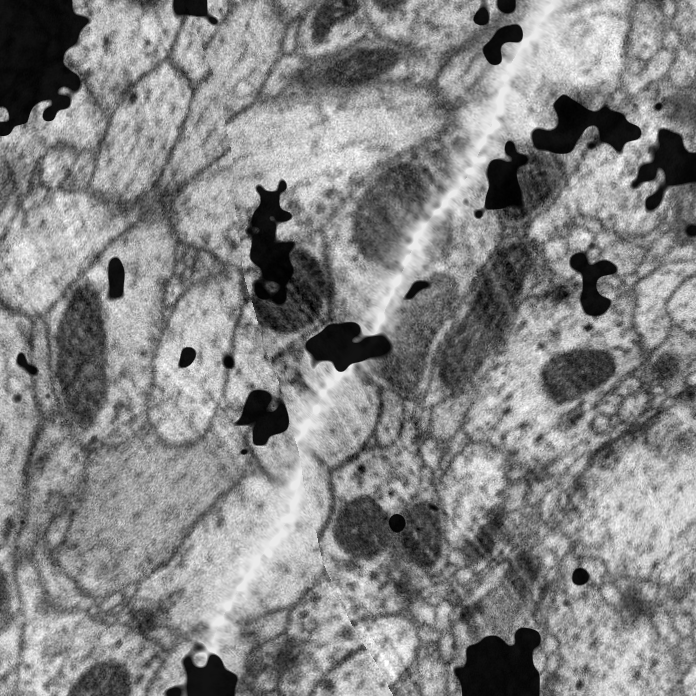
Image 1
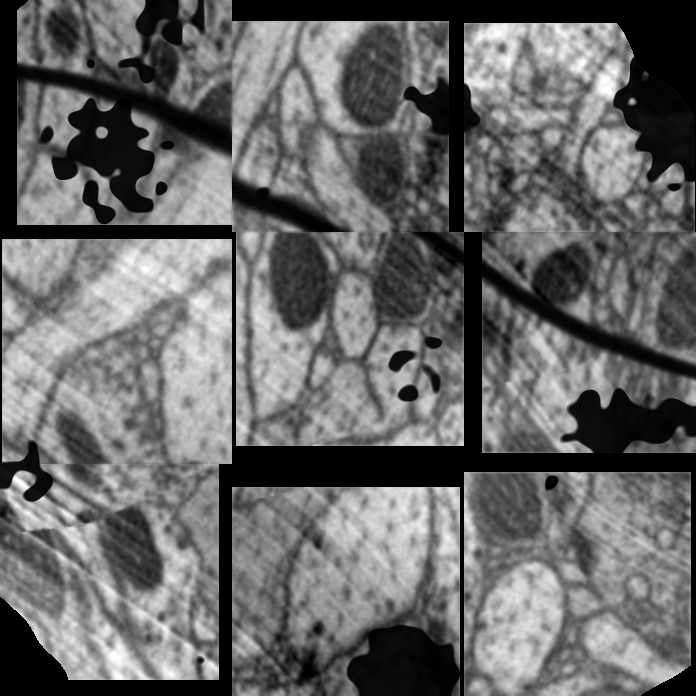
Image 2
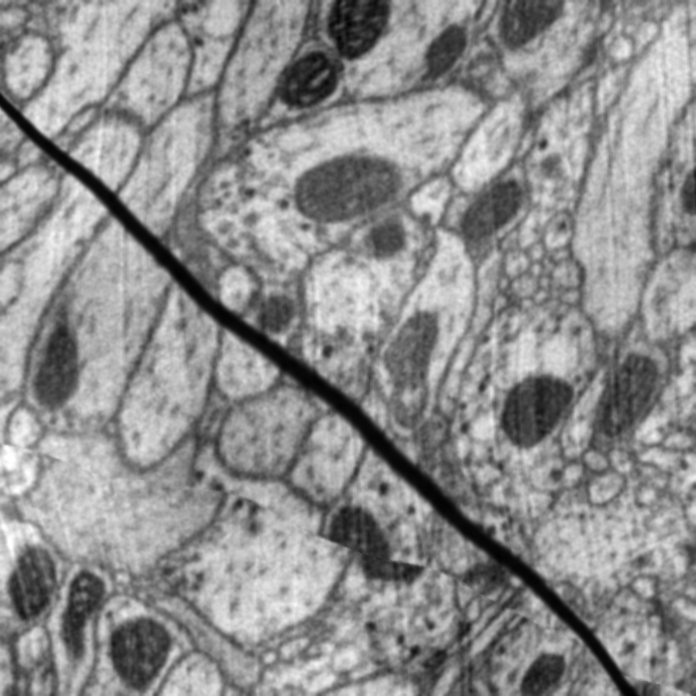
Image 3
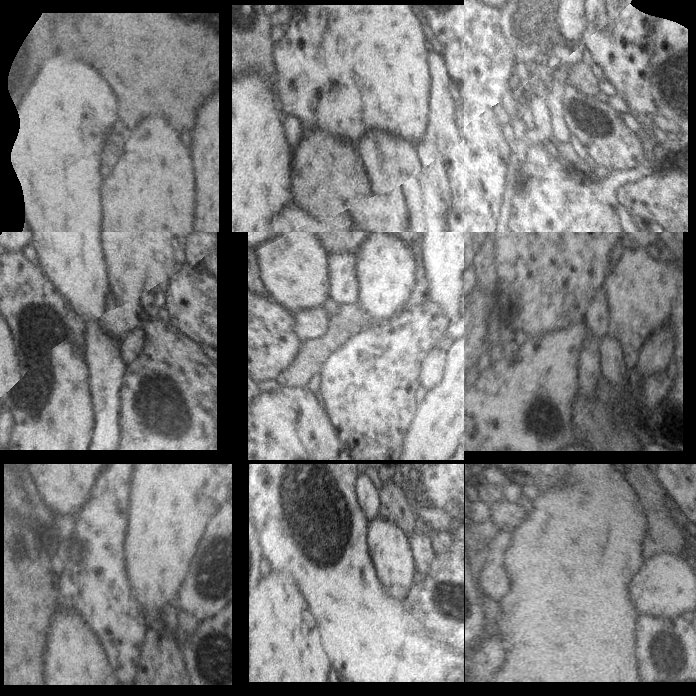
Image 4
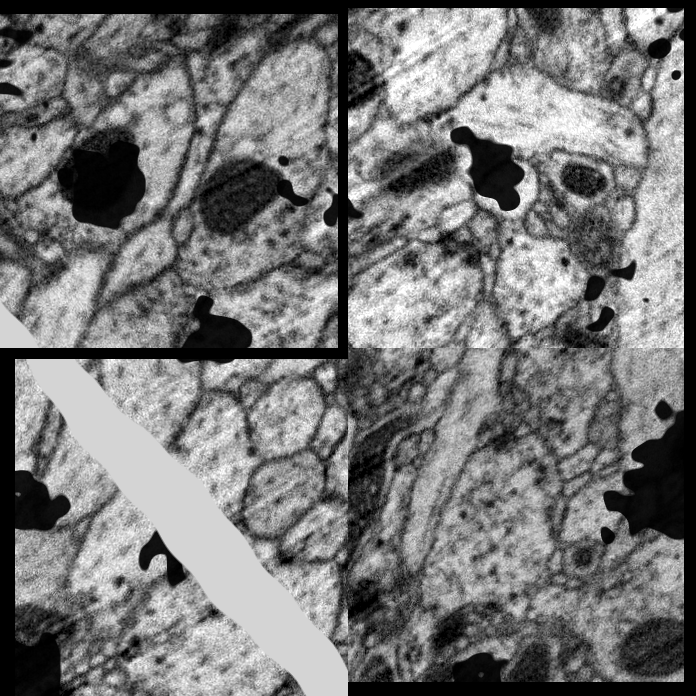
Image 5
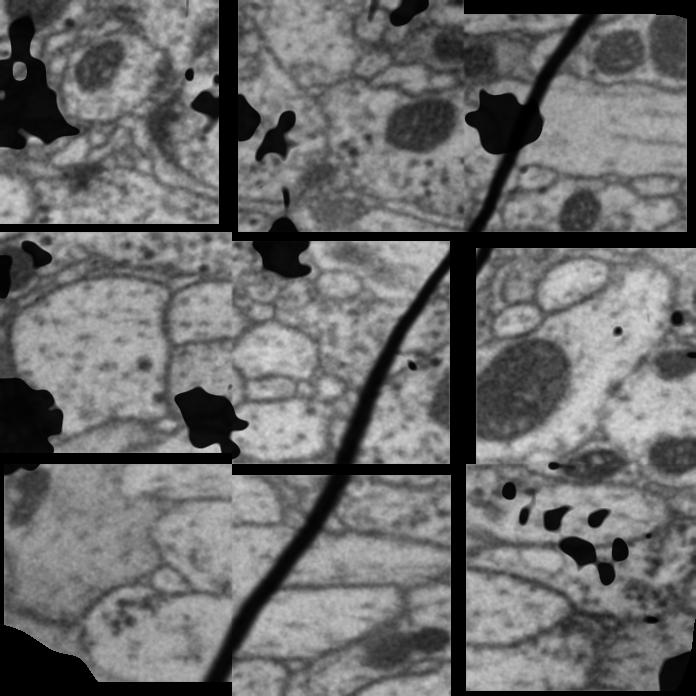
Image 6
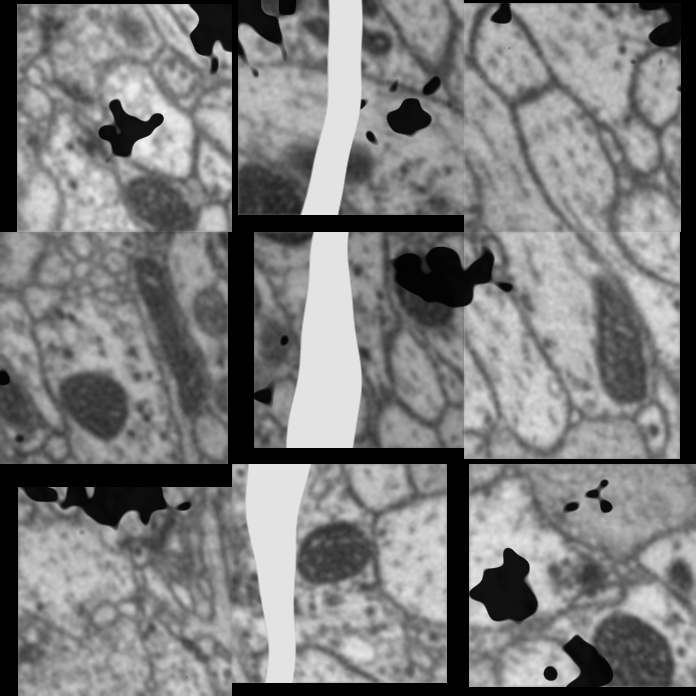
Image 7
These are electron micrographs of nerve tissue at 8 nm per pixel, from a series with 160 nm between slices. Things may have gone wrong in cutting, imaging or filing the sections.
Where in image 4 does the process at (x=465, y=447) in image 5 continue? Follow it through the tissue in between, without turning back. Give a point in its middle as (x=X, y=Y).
(x=446, y=415)

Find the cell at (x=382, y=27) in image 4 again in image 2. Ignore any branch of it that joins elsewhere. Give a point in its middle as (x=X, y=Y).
(x=363, y=559)

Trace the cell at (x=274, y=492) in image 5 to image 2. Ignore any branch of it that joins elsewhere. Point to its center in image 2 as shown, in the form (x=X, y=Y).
(x=341, y=414)

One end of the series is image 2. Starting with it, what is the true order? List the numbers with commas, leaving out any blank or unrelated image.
2, 1, 7, 3, 6, 4, 5

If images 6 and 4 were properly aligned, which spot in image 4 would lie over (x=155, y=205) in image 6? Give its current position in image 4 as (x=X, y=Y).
(x=484, y=171)

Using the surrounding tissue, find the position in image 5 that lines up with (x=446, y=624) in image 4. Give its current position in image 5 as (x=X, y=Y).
(x=583, y=156)

